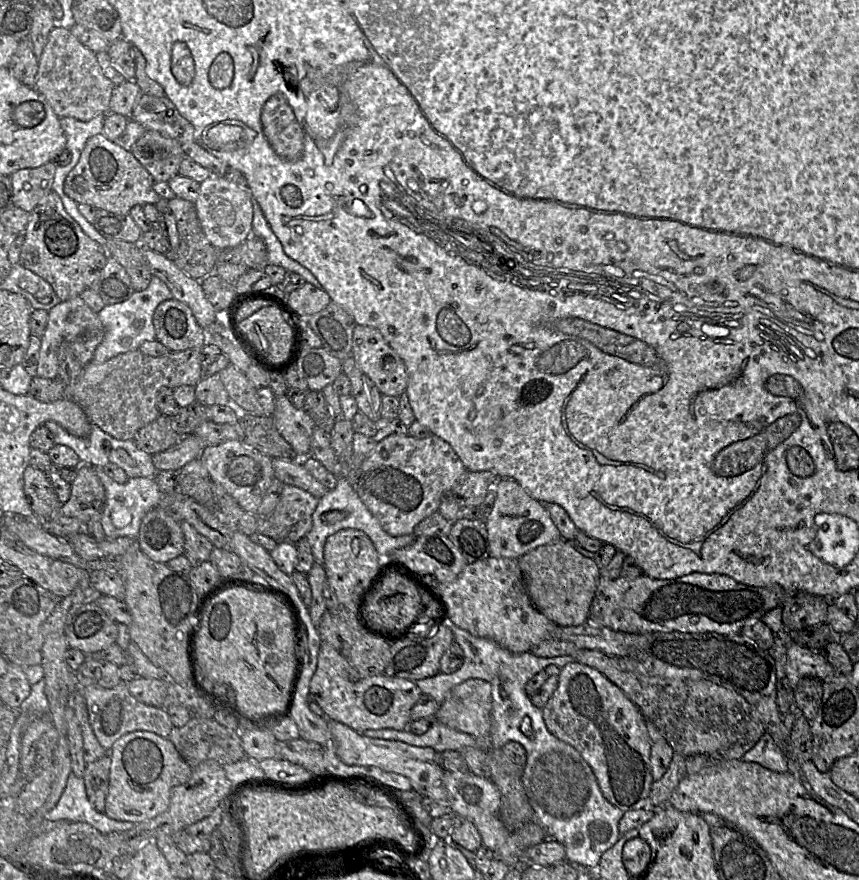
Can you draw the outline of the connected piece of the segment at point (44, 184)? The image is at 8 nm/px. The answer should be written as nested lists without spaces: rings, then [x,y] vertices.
[[[48,162],[37,168],[20,169],[9,176],[13,189],[13,204],[30,213],[53,191],[56,164]]]

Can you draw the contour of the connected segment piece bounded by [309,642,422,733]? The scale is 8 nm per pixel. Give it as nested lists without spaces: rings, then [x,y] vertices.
[[[321,643],[317,666],[309,692],[329,721],[338,721],[358,733],[366,730],[405,730],[411,722],[411,709],[422,695],[415,682],[384,674],[361,677],[344,655]]]

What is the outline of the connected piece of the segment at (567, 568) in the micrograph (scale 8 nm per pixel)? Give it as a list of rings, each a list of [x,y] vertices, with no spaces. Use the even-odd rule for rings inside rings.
[[[560,540],[531,550],[518,559],[527,594],[533,605],[558,626],[587,622],[601,570],[594,560],[577,552],[572,541]]]

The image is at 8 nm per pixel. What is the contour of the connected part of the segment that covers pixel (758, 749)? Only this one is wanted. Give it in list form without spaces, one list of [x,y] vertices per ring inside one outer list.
[[[767,733],[762,735],[755,746],[741,759],[745,762],[757,763],[773,772],[788,772],[788,759]]]

